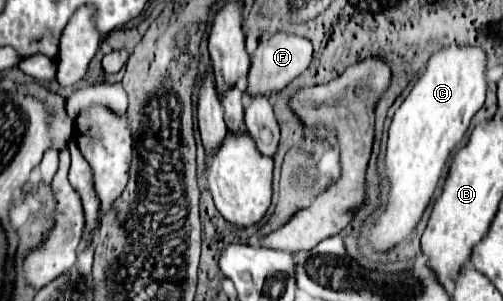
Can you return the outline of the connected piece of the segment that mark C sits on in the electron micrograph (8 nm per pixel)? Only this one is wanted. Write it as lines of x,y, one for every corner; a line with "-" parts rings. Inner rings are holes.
451,45
439,49
429,59
423,77
415,83
409,97
395,111
385,155
391,197
383,203
381,217
369,237
375,249
389,251
415,229
431,201
445,163
467,133
473,115
485,103
485,65
487,55
479,47

